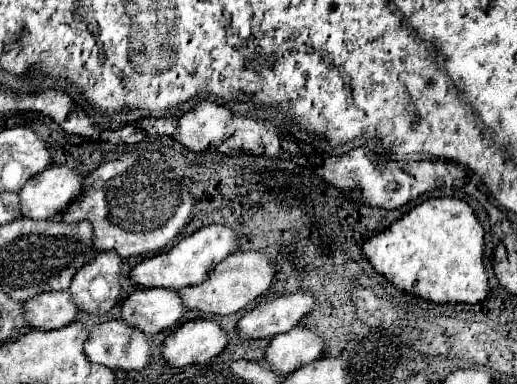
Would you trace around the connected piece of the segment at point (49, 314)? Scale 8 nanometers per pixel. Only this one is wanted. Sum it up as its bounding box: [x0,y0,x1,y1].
[24,292,80,330]

